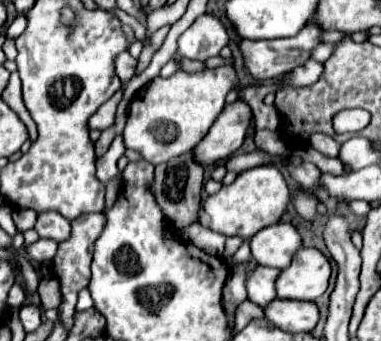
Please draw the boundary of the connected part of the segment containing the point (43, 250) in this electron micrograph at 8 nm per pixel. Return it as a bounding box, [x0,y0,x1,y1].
[26,238,58,264]

